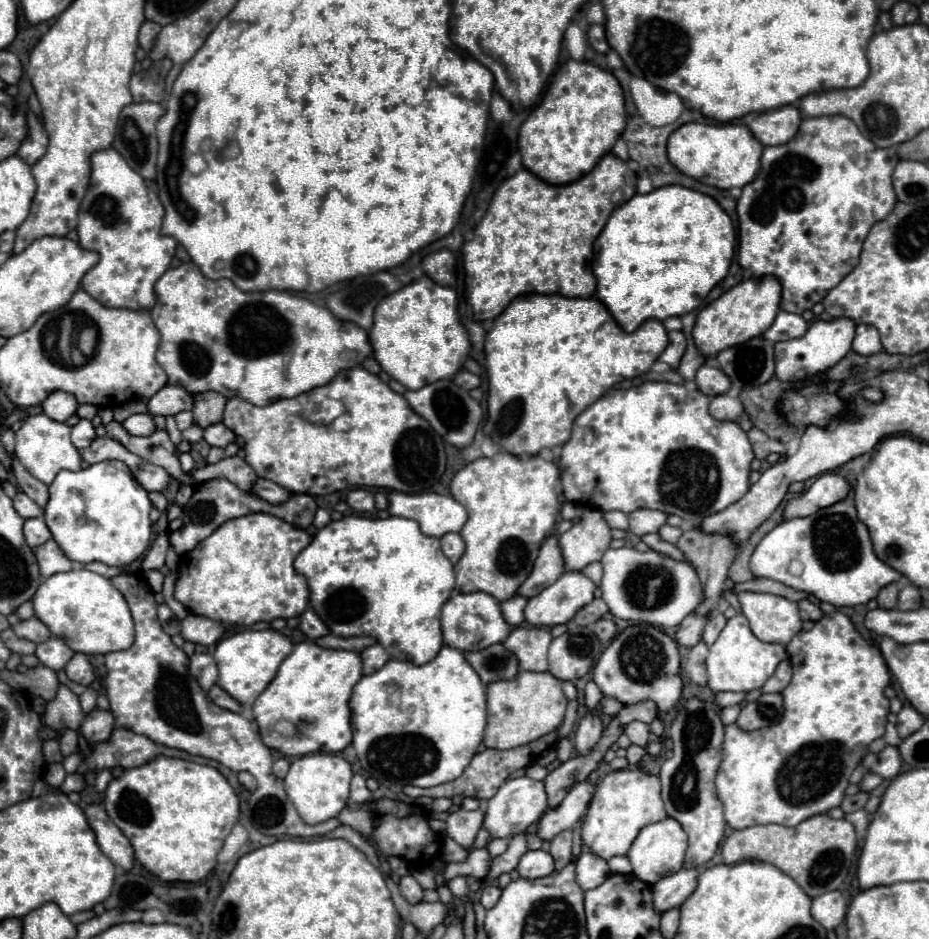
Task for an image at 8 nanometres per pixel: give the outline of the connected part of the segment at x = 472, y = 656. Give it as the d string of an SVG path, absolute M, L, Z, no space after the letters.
M495 643L481 651L467 651L465 659L485 685L495 681L511 681L519 673L519 659L513 651L505 649L503 643Z

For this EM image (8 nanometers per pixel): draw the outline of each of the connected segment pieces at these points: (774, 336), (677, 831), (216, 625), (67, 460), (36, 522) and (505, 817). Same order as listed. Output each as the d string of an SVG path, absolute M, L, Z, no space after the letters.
M779 311L773 325L763 333L765 339L779 343L779 341L789 341L789 339L797 339L807 331L807 323L801 315L795 313L787 313L787 311Z
M667 817L659 823L643 827L643 831L633 841L627 857L633 865L633 875L639 877L641 881L645 881L647 885L653 885L659 879L667 877L667 875L673 875L683 867L685 851L687 851L687 833L683 831L683 827L675 819Z
M190 613L181 622L181 635L183 639L187 639L191 643L215 645L225 633L227 633L227 627L223 627L219 621L193 613Z
M45 413L39 415L29 415L21 429L15 433L15 455L21 461L21 465L39 481L43 483L51 483L55 479L55 475L63 469L69 471L79 471L81 469L81 455L79 451L73 447L71 439L69 439L71 427L59 421L53 421L51 417L47 417Z
M41 517L27 519L25 525L23 525L23 535L25 535L25 543L31 549L35 549L35 547L39 547L39 545L43 545L45 541L51 539L51 531Z
M529 777L507 779L499 787L499 791L487 801L483 829L487 829L491 837L509 839L509 837L513 837L513 829L515 829L515 835L525 831L531 823L539 821L539 817L545 811L547 811L547 795L545 795L545 787L543 787L541 781L533 781Z

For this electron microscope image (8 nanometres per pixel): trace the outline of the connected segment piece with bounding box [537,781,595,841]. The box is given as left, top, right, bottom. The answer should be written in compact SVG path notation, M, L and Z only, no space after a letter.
M581 781L577 783L569 793L567 797L561 801L559 807L555 809L549 809L541 821L539 821L539 837L541 839L547 839L551 841L559 831L565 831L565 829L573 829L579 819L583 817L591 797L595 793L595 785L591 781Z

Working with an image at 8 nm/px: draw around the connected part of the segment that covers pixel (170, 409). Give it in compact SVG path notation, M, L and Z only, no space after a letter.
M165 385L159 393L149 399L149 411L153 415L177 415L181 411L193 409L193 393L183 385Z

